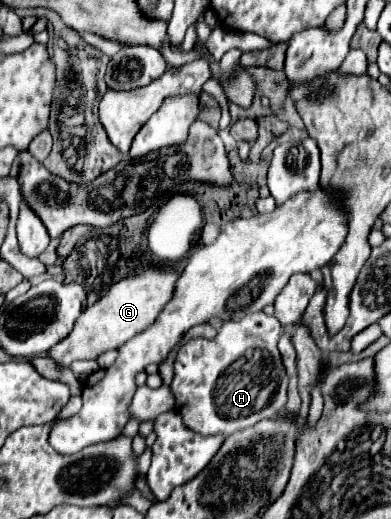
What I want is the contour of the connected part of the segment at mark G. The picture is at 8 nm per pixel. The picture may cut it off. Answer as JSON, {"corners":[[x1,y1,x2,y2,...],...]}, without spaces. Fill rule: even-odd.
{"corners":[[152,268,142,272,140,276,124,278,112,284,110,290,96,304,88,306,80,314,74,330,62,342,48,350,48,356,56,364,70,368,70,364,76,360,94,360,108,350,120,348,130,338,144,332,156,320,160,308,164,308,164,304,172,298,176,276,178,274,174,272,174,268]]}

